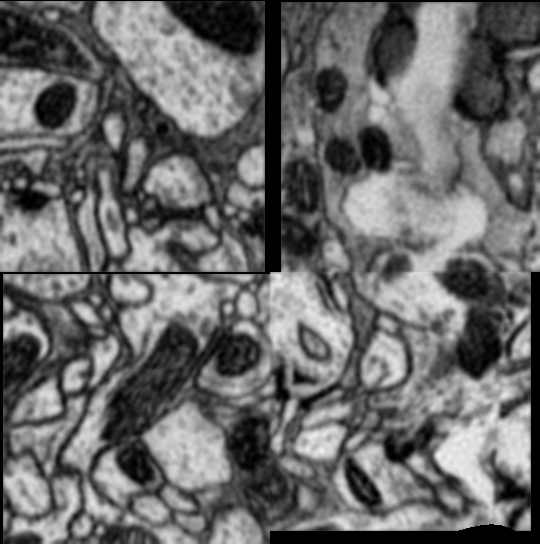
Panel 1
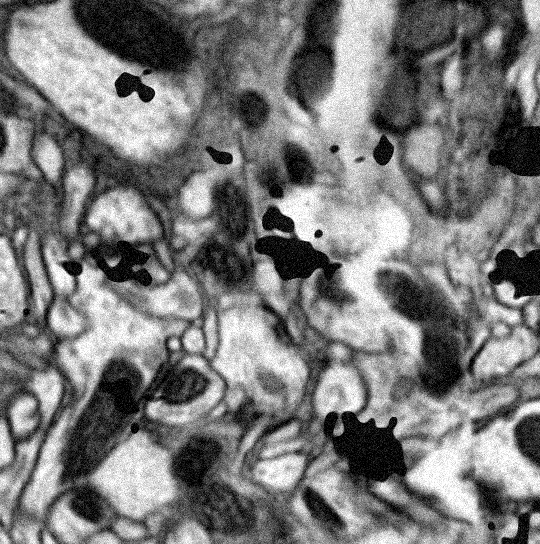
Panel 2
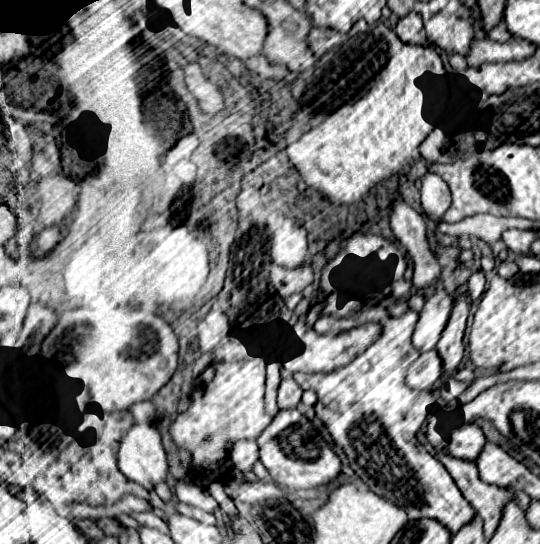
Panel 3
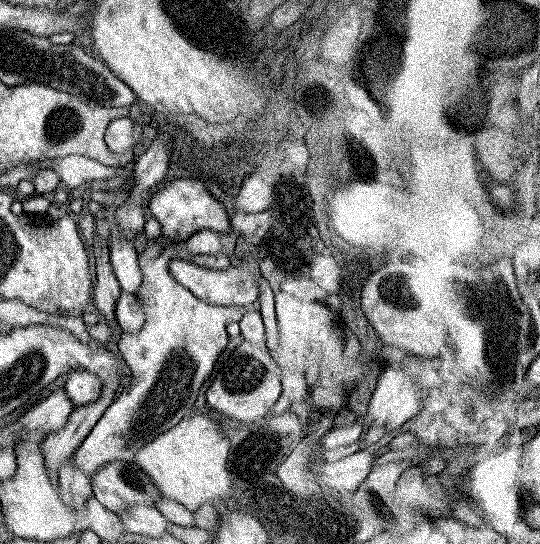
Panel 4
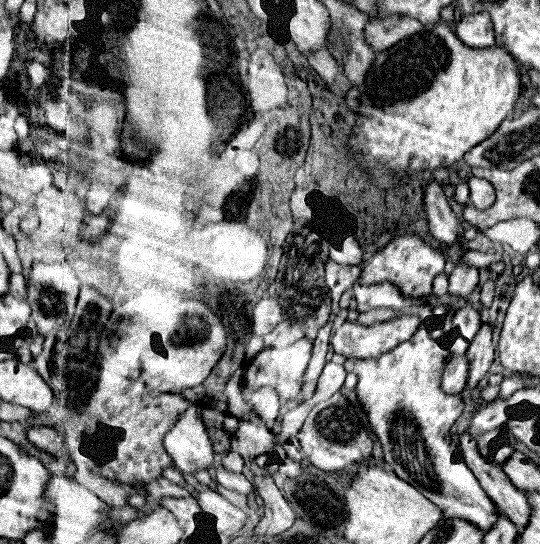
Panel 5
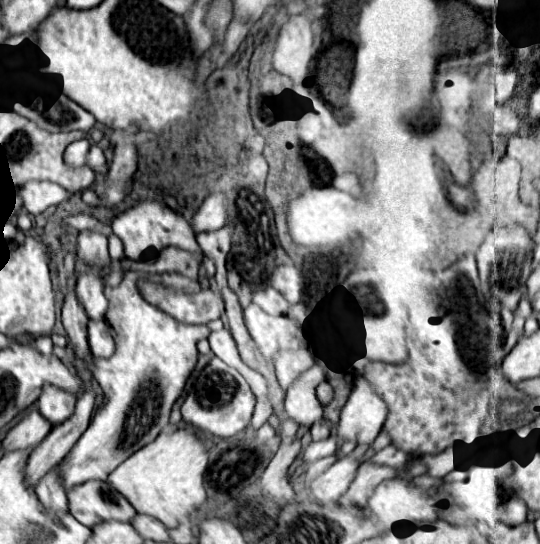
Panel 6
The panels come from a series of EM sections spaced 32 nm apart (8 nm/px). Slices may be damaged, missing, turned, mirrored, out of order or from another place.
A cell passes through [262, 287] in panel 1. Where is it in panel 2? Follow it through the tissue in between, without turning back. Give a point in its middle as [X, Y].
[211, 324]

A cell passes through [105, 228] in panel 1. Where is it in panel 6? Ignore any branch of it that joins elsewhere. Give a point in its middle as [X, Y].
[89, 290]

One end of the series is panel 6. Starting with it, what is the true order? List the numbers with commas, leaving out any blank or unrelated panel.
6, 5, 4, 3, 2, 1

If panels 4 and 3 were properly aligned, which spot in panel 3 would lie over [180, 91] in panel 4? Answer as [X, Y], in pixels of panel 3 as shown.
[377, 144]

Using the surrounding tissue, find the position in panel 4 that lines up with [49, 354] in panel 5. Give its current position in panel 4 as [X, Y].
[536, 326]

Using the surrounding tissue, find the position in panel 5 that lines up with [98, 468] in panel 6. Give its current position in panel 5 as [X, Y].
[453, 505]

